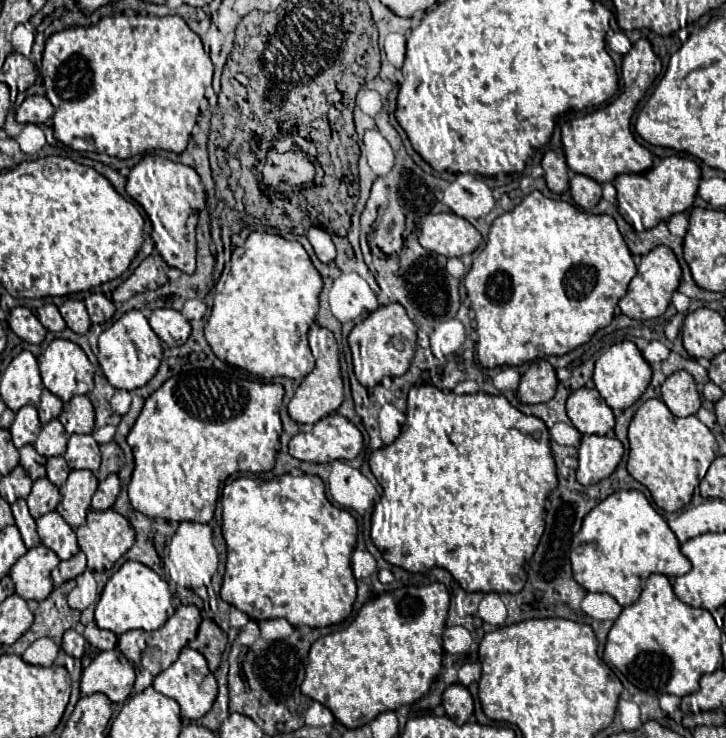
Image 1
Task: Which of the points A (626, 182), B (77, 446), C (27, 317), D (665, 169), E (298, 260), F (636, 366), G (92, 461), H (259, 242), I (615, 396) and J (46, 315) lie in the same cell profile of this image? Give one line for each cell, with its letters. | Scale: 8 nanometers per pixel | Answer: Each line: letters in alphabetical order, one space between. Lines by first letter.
A D
B G
C
E H
F I
J

